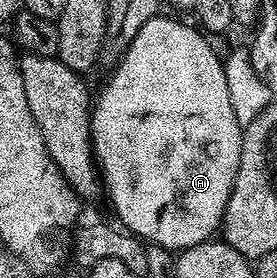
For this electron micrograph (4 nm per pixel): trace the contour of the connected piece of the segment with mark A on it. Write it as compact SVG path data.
M157 16L151 18L149 22L142 25L140 31L138 31L137 35L134 36L131 43L129 43L128 47L123 50L123 53L119 55L118 60L120 63L116 66L116 71L113 72L112 75L108 78L108 83L105 84L104 87L100 90L100 95L95 95L94 105L91 107L90 113L92 115L92 148L96 156L96 161L100 167L100 172L102 175L102 186L106 191L106 198L108 194L108 198L112 201L112 210L116 213L115 221L119 223L121 227L127 233L136 235L137 238L143 240L145 243L154 244L161 246L162 248L171 251L171 252L179 252L181 250L185 250L186 248L190 248L194 244L202 244L203 242L209 241L213 237L212 234L221 229L224 213L226 212L226 204L230 200L230 192L234 188L234 176L238 176L238 164L240 163L240 139L242 137L242 128L238 124L238 116L234 116L234 108L230 105L230 88L226 88L226 72L224 71L224 64L221 58L221 55L216 55L214 51L212 51L212 46L207 42L209 39L205 37L203 33L195 25L187 26L184 22L175 22L172 18L164 18L165 16Z

